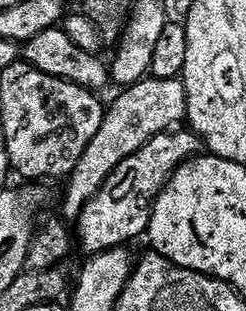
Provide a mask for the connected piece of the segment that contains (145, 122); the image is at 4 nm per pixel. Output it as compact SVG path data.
M146 77L119 93L112 107L110 105L107 108L98 133L90 141L83 156L67 178L68 185L64 193L63 212L61 211L67 222L74 223L80 218L82 209L100 192L110 173L122 161L140 151L159 134L179 126L187 118L188 102L181 78L160 80Z

